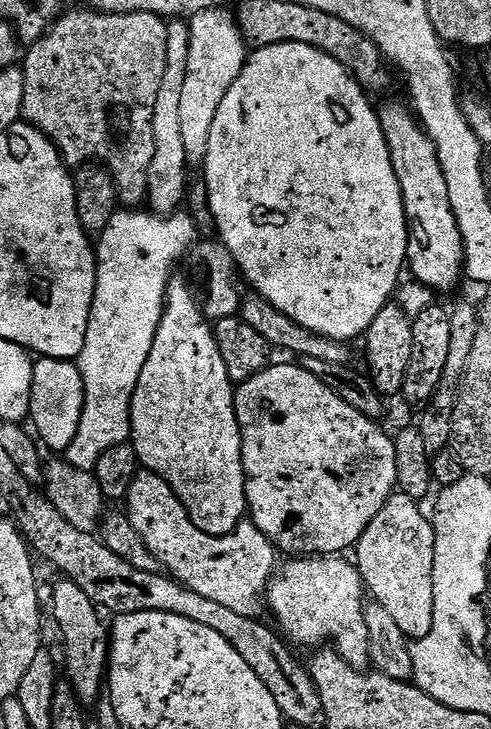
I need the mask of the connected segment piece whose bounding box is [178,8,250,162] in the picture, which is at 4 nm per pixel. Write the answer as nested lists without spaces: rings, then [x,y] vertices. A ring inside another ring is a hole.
[[[211,8],[194,14],[188,24],[190,30],[190,62],[186,68],[186,87],[182,90],[179,104],[182,118],[182,142],[186,142],[189,161],[203,161],[210,142],[210,126],[214,126],[214,114],[226,98],[226,90],[238,78],[244,68],[244,61],[250,52],[240,33],[240,25],[228,8]]]

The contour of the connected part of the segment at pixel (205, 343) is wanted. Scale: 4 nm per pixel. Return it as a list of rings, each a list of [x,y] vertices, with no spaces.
[[[179,278],[168,285],[164,317],[160,319],[150,358],[142,366],[132,399],[130,443],[141,465],[166,478],[174,494],[186,506],[186,514],[202,534],[225,536],[245,519],[248,499],[244,485],[242,438],[236,417],[236,388],[218,350],[213,325],[206,319],[201,301]]]

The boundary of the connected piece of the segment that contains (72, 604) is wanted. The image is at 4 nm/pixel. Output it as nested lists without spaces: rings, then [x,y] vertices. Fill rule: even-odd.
[[[61,579],[56,593],[52,596],[52,608],[56,611],[56,624],[60,627],[60,636],[64,639],[64,656],[68,659],[67,679],[72,681],[81,701],[92,702],[97,699],[106,684],[110,632],[100,621],[101,613],[93,600],[82,594],[82,589],[72,580]]]

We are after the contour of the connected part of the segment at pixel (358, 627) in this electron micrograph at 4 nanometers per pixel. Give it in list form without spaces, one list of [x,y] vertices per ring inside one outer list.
[[[343,555],[314,556],[311,558],[292,558],[288,565],[281,567],[277,575],[272,577],[266,593],[266,608],[276,621],[275,627],[293,645],[305,644],[311,650],[319,649],[321,646],[331,642],[334,651],[350,666],[364,670],[369,667],[370,661],[370,638],[366,632],[366,618],[364,617],[364,605],[366,603],[366,589],[364,580],[360,576],[360,569],[356,567],[351,559]]]

